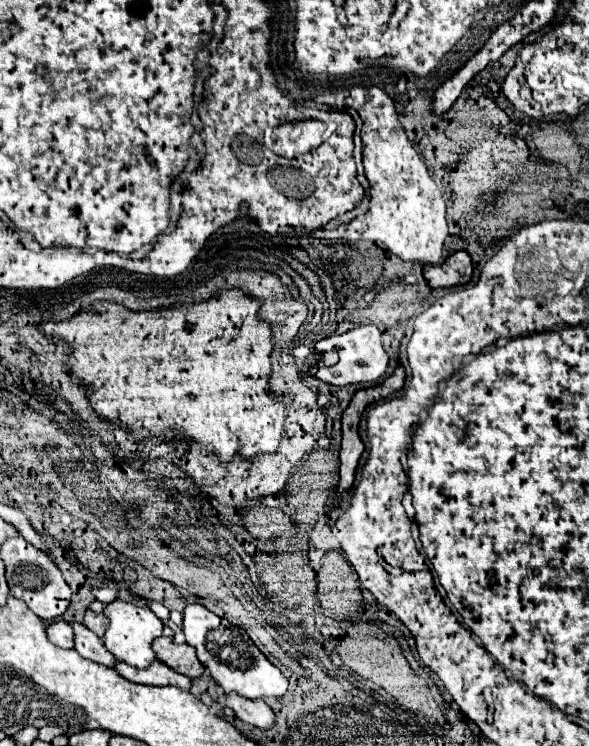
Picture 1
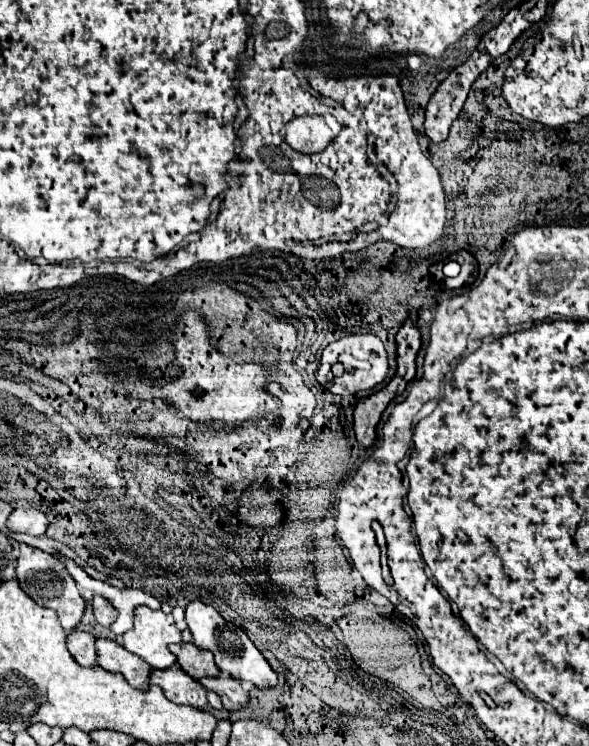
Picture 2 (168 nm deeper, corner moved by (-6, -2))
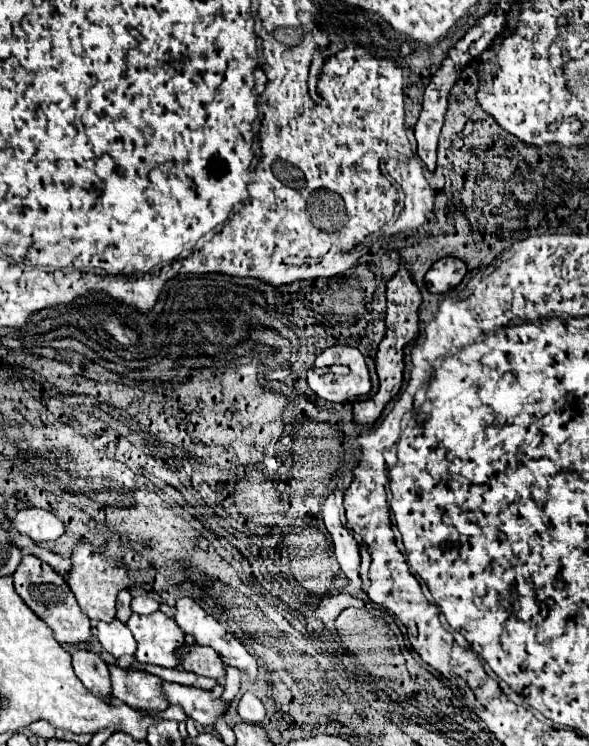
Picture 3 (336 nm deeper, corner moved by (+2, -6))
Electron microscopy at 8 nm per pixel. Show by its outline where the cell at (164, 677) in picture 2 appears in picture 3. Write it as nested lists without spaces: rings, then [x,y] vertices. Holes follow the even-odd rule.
[[[162,682],[162,692],[170,706],[182,706],[186,716],[202,726],[214,724],[214,720],[226,712],[226,704],[220,698],[212,698],[206,690]]]

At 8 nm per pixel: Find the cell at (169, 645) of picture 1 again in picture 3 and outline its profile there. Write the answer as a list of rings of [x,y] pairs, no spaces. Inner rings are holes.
[[[196,644],[182,646],[182,648],[180,648],[180,654],[178,654],[182,670],[194,672],[194,674],[200,674],[200,676],[208,676],[208,678],[214,678],[218,682],[224,680],[224,664],[212,648],[196,646]]]

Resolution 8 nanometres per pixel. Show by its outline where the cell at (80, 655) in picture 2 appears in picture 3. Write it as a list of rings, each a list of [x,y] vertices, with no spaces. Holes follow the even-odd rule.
[[[90,650],[72,652],[72,668],[86,688],[92,688],[94,694],[110,694],[110,674],[102,658]]]

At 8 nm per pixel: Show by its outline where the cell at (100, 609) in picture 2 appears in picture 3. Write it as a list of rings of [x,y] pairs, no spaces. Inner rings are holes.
[[[80,544],[74,548],[72,552],[72,572],[66,578],[68,586],[72,588],[82,612],[90,618],[90,620],[104,620],[104,622],[112,622],[116,616],[116,596],[122,588],[130,588],[132,580],[126,574],[124,568],[120,568],[118,564],[114,564],[112,560],[108,560],[102,550],[90,546],[90,544]]]

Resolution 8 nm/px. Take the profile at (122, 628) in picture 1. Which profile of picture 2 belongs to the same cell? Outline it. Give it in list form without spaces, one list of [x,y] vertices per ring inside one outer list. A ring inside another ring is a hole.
[[[138,606],[134,616],[134,628],[126,632],[120,642],[126,650],[146,660],[152,668],[170,668],[176,664],[176,656],[168,650],[172,642],[180,642],[182,632],[176,628],[172,614]]]

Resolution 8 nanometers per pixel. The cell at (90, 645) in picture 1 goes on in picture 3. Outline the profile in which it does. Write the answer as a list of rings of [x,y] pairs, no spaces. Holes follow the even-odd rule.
[[[108,664],[110,680],[112,680],[112,694],[130,704],[132,708],[142,710],[166,710],[166,698],[162,696],[162,680],[152,676],[144,670],[126,670],[118,664]]]

